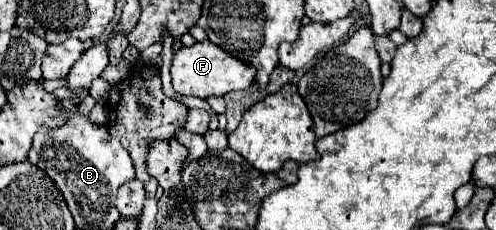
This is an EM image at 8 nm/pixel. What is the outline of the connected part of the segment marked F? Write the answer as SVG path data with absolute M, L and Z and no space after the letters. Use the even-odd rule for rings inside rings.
M210 40L196 42L190 48L182 48L174 52L172 66L172 86L180 94L198 96L198 98L210 98L210 96L224 96L234 90L246 90L254 82L254 70L246 66L244 62L238 62L234 56L226 54L224 50L218 50Z

